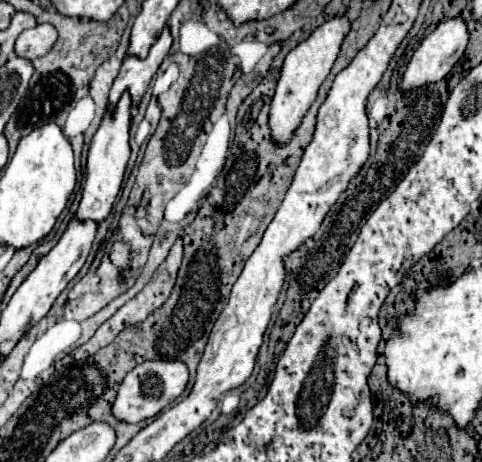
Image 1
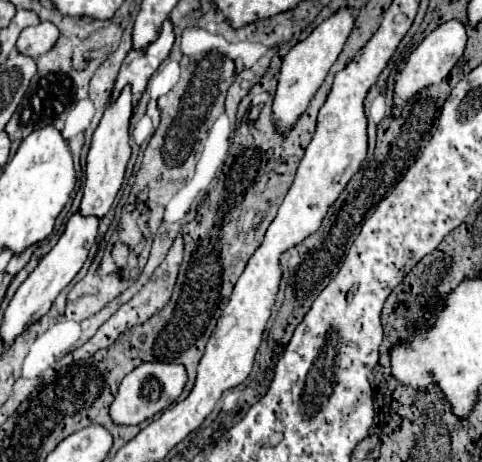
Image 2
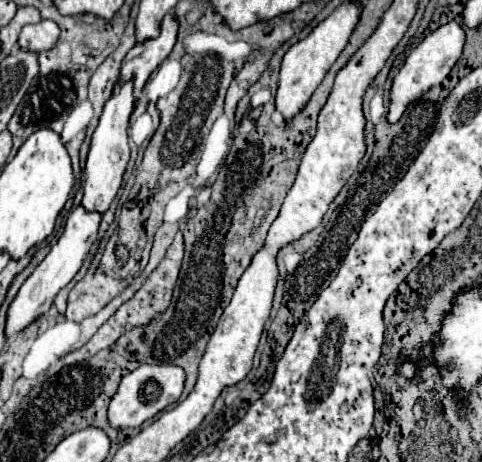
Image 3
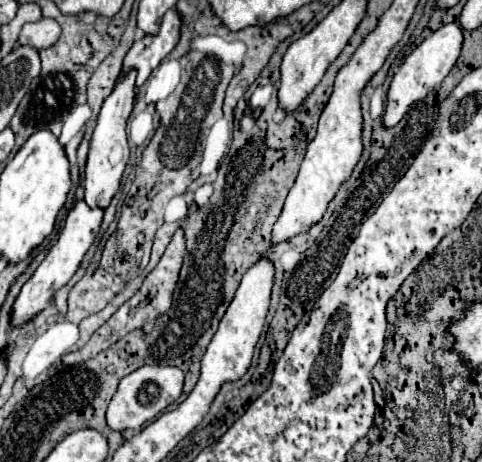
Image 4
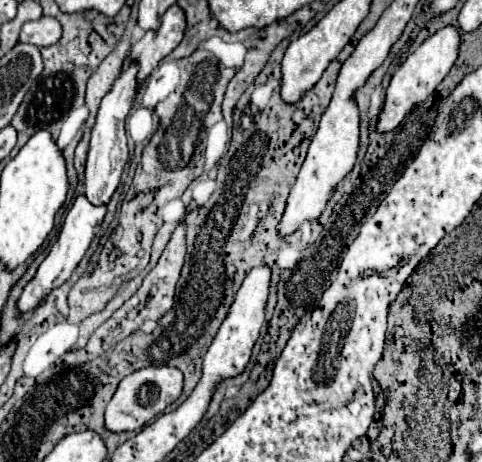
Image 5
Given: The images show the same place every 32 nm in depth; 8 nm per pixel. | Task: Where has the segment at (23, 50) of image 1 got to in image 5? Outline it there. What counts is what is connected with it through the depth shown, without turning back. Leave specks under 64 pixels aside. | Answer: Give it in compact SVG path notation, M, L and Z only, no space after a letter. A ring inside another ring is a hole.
M42 16L38 20L28 20L22 26L20 42L30 42L42 48L42 46L56 44L60 36L62 36L62 24L52 16Z

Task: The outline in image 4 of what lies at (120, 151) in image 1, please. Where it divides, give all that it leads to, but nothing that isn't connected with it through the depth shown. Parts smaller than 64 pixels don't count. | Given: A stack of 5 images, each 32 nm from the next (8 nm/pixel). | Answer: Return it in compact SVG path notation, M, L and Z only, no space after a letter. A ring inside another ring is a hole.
M130 70L122 74L112 90L112 94L104 100L100 114L98 114L98 124L94 128L92 140L90 140L90 152L88 152L88 162L86 162L86 178L84 178L84 200L88 206L96 208L106 208L116 194L120 186L122 172L126 168L130 150L126 142L126 118L134 108L134 80L136 80L136 70Z

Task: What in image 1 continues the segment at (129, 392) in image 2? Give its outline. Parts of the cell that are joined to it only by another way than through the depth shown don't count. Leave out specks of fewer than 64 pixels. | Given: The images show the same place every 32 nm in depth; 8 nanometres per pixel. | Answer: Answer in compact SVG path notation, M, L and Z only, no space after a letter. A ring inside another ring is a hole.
M142 362L132 372L126 374L118 388L118 396L112 404L112 414L116 420L126 424L138 424L146 418L156 416L164 408L168 408L186 388L188 384L188 368L180 362Z

